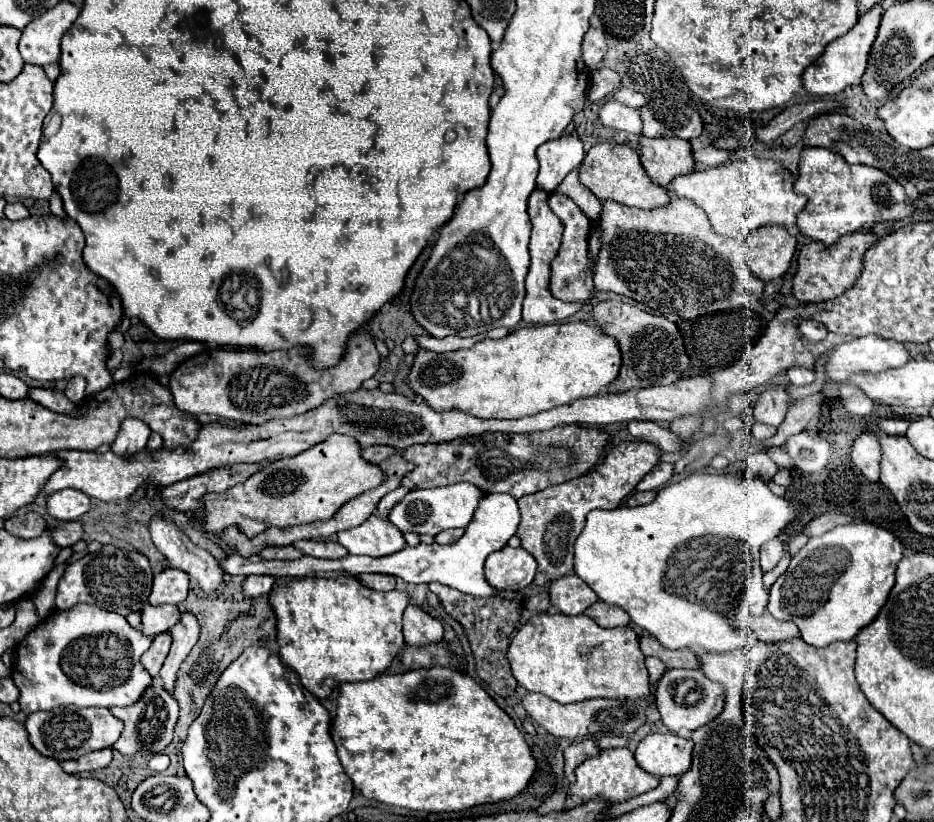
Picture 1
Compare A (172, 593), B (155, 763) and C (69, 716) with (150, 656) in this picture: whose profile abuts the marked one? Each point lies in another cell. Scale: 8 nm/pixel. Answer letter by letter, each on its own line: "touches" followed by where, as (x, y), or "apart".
A: apart
B: apart
C: apart

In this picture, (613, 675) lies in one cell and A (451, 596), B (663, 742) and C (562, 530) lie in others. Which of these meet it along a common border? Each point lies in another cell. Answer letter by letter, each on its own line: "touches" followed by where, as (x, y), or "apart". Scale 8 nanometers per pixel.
A: touches (509, 664)
B: apart
C: apart

